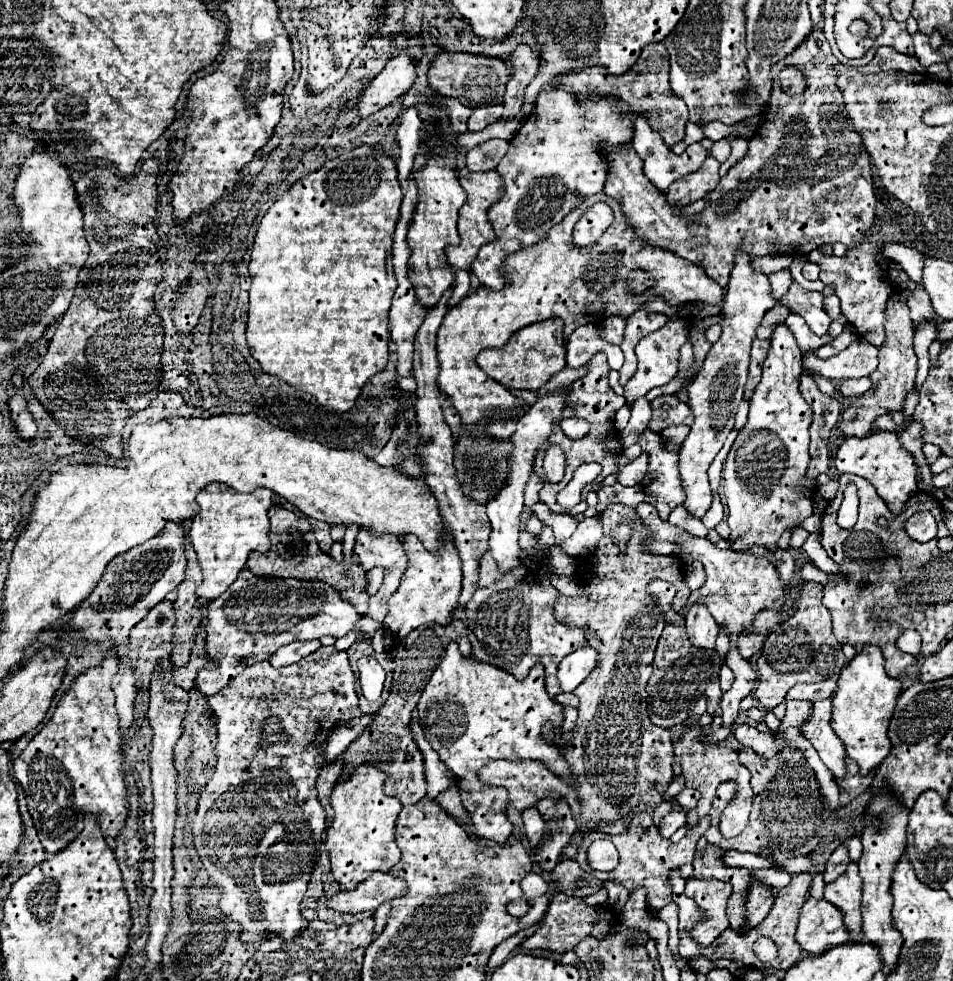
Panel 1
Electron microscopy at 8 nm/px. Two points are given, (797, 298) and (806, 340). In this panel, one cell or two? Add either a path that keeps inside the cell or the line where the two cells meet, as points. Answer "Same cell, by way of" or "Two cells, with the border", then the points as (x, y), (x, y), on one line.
Two cells, with the border (792, 313), (803, 317), (809, 328), (816, 335), (823, 335), (828, 331)

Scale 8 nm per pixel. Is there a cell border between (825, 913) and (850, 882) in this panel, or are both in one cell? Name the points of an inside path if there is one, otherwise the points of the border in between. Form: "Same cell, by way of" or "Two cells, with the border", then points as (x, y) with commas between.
Two cells, with the border (824, 897), (827, 902), (835, 905), (840, 910), (840, 913), (843, 913), (844, 925), (850, 934), (849, 941)

